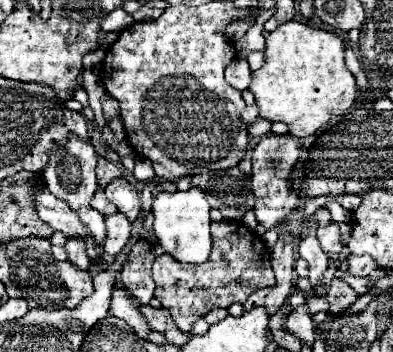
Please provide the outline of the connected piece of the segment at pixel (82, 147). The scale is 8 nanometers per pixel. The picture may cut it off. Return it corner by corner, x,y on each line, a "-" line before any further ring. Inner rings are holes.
71,136
71,140
67,142
67,148
63,152
53,152
51,160
47,164
47,168
43,170
43,178
47,188
51,190
51,194
55,194
57,198
65,200
69,204
69,208
79,216
79,220
85,224
85,228
89,230
97,252
103,256
103,240
105,240
105,216
101,212
97,212
95,208
91,208
91,198
97,192
97,180
95,180
95,166
97,166
97,152
93,148
91,142
79,140
77,136

